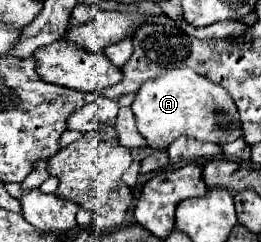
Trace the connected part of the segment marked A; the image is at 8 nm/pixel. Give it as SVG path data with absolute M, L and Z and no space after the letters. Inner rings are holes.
M191 68L169 70L157 78L147 80L135 92L131 110L137 118L137 130L151 148L167 148L179 136L191 136L201 142L225 144L237 140L241 134L239 112L233 98L219 84L199 76Z

